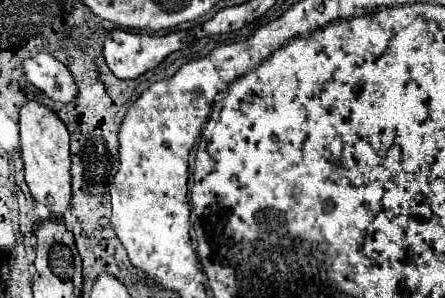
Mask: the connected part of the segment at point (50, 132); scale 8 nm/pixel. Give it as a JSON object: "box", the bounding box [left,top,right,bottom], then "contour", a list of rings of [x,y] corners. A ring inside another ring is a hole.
{"box":[20,101,72,219],"contour":[[[30,101],[20,109],[20,153],[24,161],[24,175],[28,189],[36,203],[42,203],[50,209],[50,217],[62,219],[70,201],[72,201],[72,175],[70,175],[70,135],[66,125],[58,119],[58,115]]]}

